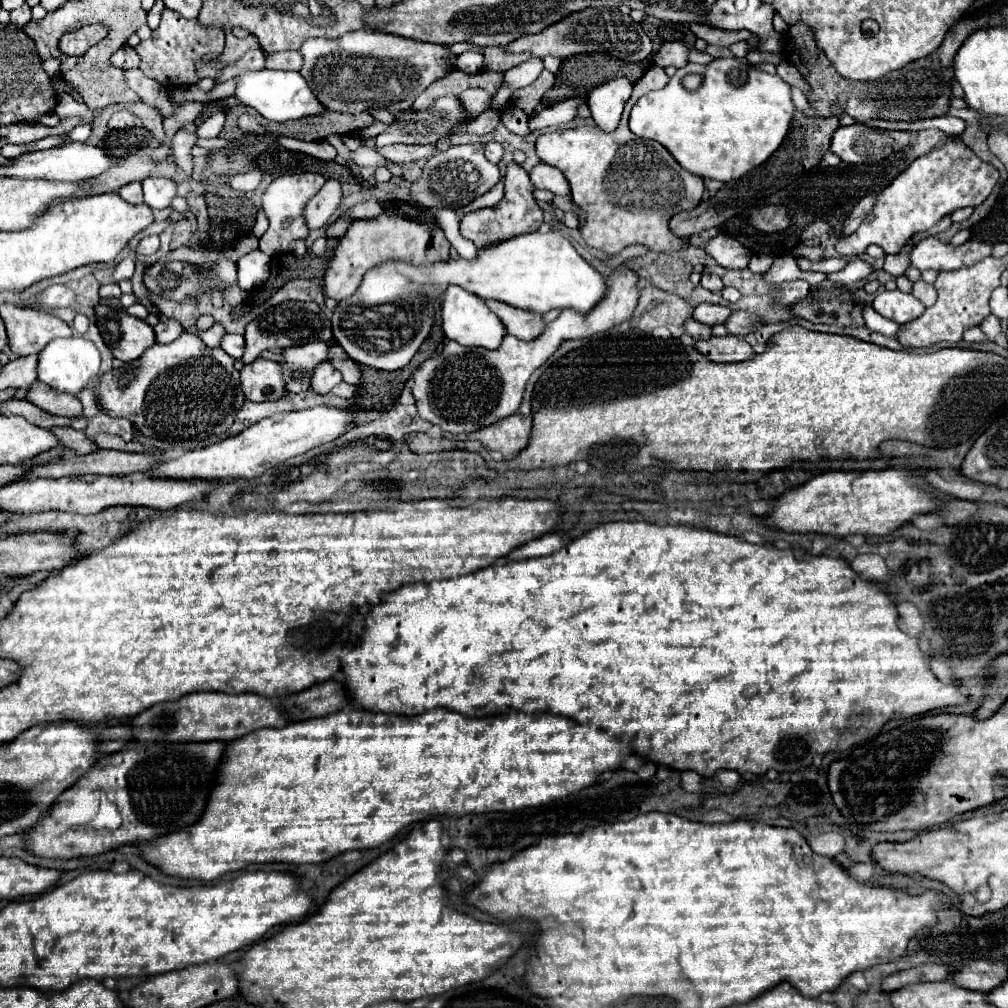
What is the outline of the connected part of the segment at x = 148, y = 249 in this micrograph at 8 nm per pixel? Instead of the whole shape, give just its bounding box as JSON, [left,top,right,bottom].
[136,236,160,256]

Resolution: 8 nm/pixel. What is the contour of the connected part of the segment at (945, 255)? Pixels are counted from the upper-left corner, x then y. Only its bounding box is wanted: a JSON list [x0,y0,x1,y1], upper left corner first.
[910,238,992,270]

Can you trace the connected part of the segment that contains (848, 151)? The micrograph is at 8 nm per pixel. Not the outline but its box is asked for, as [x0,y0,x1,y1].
[830,124,910,164]

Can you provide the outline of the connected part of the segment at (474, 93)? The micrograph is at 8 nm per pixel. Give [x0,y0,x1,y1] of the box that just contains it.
[460,88,492,118]

